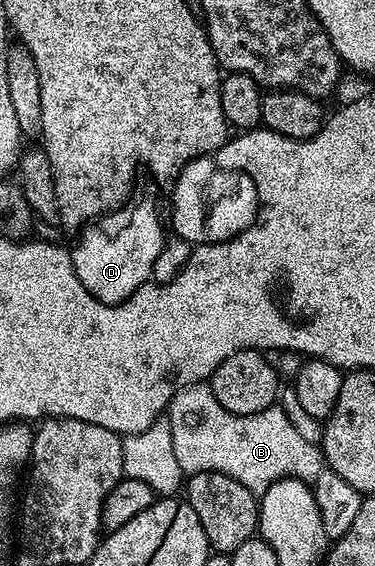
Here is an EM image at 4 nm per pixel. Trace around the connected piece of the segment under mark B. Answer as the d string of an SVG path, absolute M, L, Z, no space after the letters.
M192 384L178 390L169 403L169 425L173 436L173 452L177 455L177 464L181 464L184 475L216 470L225 476L233 476L245 488L261 496L275 482L283 478L300 478L311 484L315 477L325 469L323 452L318 445L307 442L307 438L291 423L291 418L280 408L262 410L256 414L234 414L225 408L213 396L210 385Z

